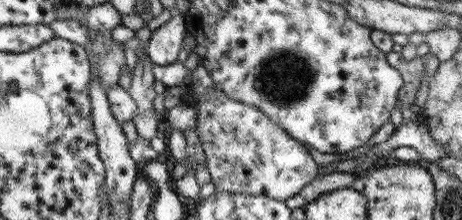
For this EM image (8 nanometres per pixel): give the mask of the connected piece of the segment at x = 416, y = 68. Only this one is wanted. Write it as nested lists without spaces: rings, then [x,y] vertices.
[[[391,51],[386,54],[386,58],[390,61],[390,65],[400,72],[403,79],[397,101],[402,103],[402,109],[407,109],[413,104],[417,90],[423,82],[423,70],[425,70],[423,57],[415,56],[411,60],[405,60],[401,58],[400,53]]]

